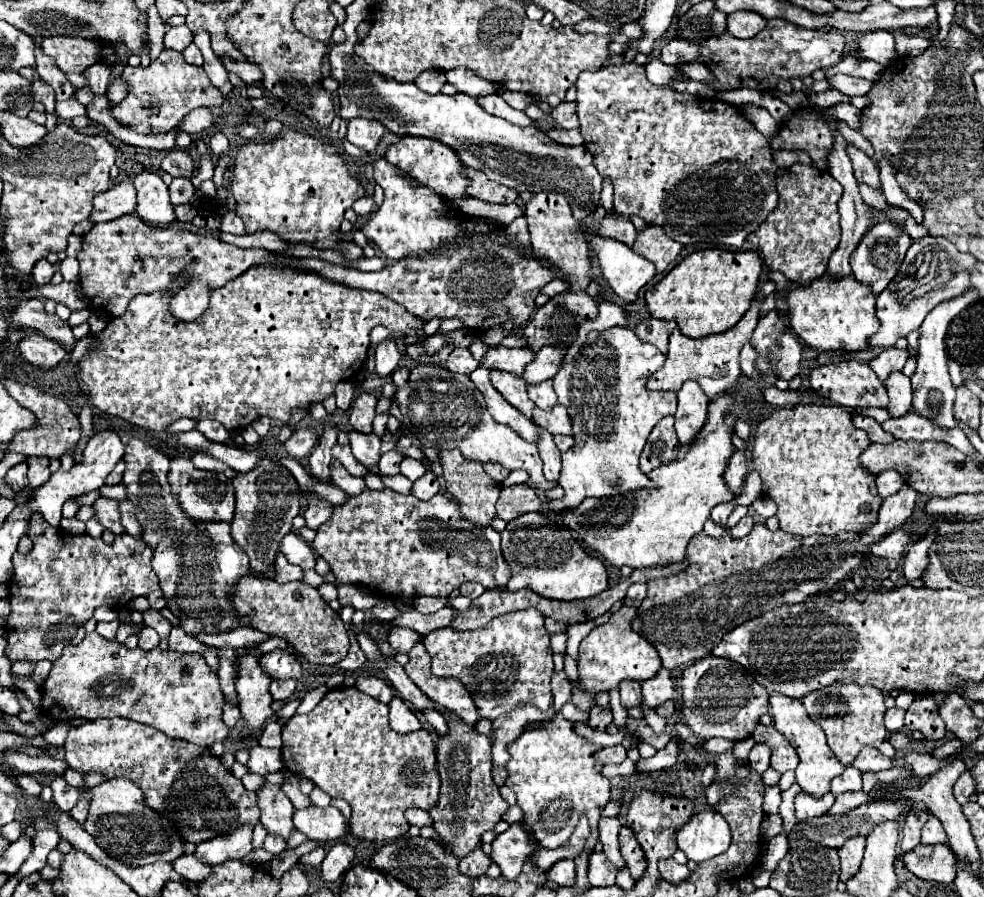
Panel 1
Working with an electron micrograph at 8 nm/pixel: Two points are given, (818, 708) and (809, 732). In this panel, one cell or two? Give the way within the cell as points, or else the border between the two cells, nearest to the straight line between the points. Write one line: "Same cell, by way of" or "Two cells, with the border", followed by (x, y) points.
Two cells, with the border (801, 699), (805, 709), (807, 709), (808, 716), (817, 725), (820, 725), (824, 731), (830, 750), (836, 755), (840, 764), (845, 767)

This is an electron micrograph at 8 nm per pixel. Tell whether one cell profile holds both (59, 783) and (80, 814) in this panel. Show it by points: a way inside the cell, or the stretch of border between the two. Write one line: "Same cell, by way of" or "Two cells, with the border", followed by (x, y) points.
Two cells, with the border (69, 812), (70, 810), (72, 810), (72, 808), (76, 807), (76, 804), (81, 800), (83, 794)

